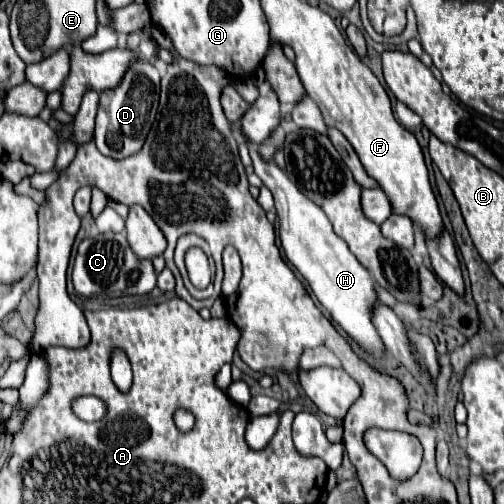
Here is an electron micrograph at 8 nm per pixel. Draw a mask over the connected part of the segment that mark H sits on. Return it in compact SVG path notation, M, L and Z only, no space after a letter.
M253 148L251 158L255 174L263 180L263 184L271 190L275 198L275 208L279 214L279 240L287 260L307 280L315 298L331 314L331 318L347 332L347 336L355 340L361 346L361 350L365 350L373 358L383 358L387 350L381 344L381 336L377 336L377 330L371 322L371 308L379 304L373 276L357 262L357 258L349 252L347 244L333 232L329 220L325 218L325 212L321 212L317 204L313 204L305 194L301 194L275 162L261 160L257 150Z

